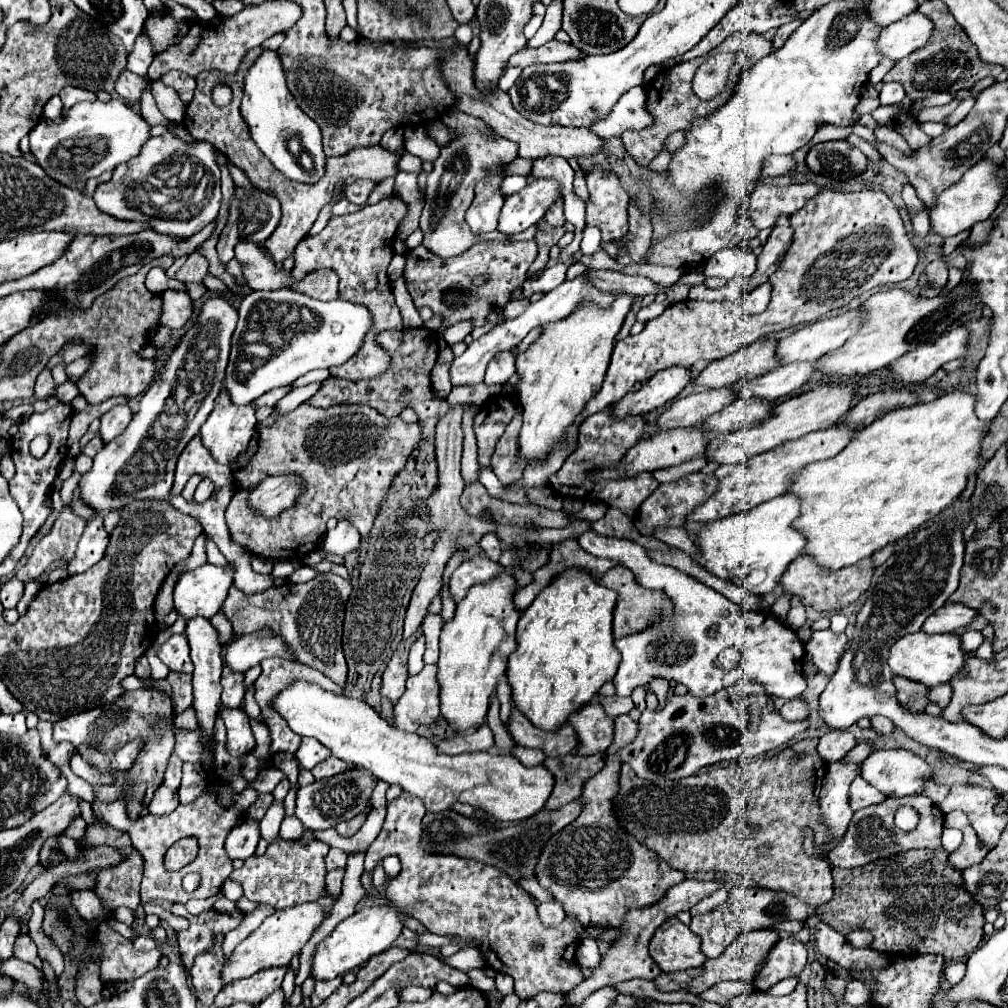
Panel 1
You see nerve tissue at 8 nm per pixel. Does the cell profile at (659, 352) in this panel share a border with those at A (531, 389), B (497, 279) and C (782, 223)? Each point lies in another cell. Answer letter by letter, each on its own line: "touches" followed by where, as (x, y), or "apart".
A: touches (600, 387)
B: apart
C: touches (786, 247)

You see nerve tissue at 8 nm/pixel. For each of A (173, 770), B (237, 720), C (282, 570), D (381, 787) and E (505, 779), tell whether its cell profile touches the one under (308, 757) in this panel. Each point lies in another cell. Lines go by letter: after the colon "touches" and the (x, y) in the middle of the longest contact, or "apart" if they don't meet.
A: apart
B: apart
C: apart
D: apart
E: touches (321, 743)

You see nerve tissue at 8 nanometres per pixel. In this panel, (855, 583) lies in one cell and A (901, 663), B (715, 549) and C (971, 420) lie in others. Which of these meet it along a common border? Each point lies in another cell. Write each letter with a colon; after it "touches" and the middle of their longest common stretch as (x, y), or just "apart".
A: apart
B: touches (787, 567)
C: touches (829, 568)

